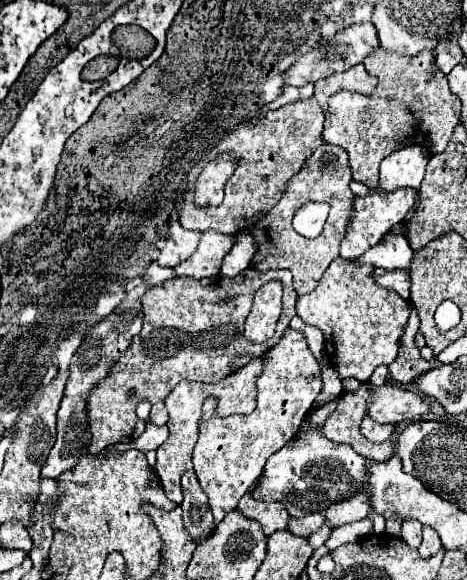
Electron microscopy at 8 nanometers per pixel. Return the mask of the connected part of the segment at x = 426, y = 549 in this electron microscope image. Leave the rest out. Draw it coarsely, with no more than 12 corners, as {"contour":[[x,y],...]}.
{"contour":[[424,527],[418,553],[428,559],[442,549],[438,533]]}

